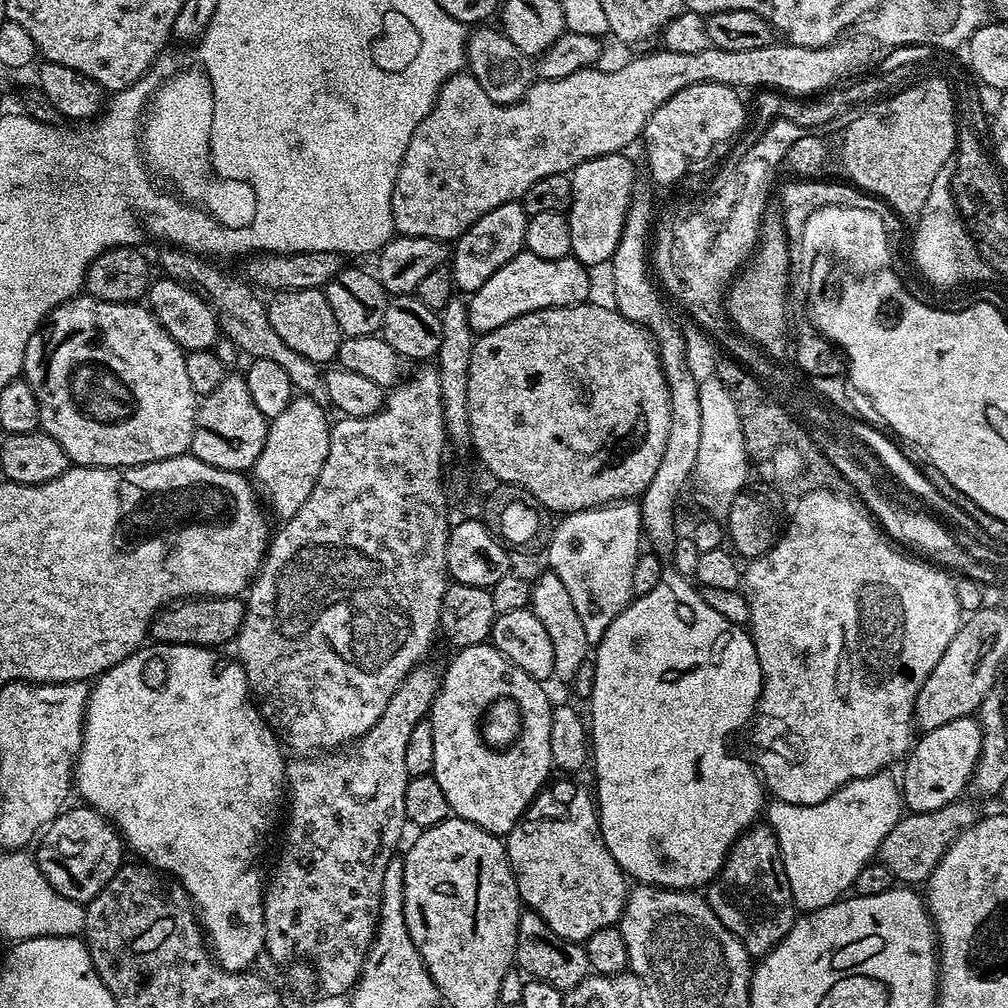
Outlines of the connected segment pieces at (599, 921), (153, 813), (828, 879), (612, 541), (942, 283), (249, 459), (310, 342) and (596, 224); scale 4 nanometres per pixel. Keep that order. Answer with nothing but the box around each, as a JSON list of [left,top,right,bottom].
[[506,788,630,942],[74,642,286,972],[766,770,902,913],[547,500,642,646],[912,209,993,288],[191,374,269,473],[267,289,342,366],[568,152,636,266]]

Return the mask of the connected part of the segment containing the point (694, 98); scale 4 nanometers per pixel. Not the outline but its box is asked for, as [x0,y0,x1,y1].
[642,84,744,184]

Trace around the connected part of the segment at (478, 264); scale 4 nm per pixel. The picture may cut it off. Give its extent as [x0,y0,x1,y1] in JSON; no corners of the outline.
[450,202,528,294]

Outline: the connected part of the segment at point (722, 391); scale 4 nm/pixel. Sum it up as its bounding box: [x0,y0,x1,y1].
[694,376,750,519]

